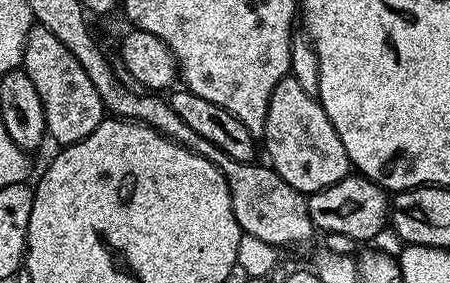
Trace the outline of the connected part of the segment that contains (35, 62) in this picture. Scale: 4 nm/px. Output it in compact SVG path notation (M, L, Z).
M36 24L28 32L21 69L25 70L28 80L32 80L36 93L40 95L40 104L44 104L46 133L58 141L59 147L84 140L84 136L101 124L104 107L100 92L96 92L92 80L88 80L88 72L80 68L80 60L76 60L76 56L72 56L72 52L68 52L68 48L48 32L48 28Z

